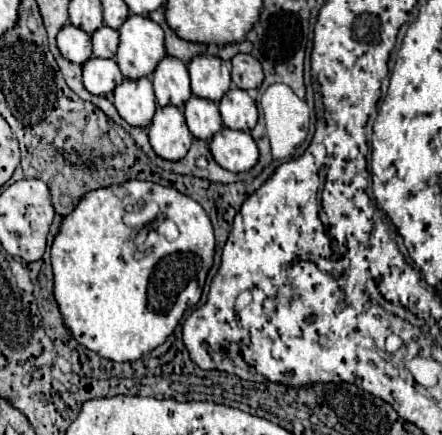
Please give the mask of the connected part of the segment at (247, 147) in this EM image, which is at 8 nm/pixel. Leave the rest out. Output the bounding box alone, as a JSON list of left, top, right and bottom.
[208,128,258,172]

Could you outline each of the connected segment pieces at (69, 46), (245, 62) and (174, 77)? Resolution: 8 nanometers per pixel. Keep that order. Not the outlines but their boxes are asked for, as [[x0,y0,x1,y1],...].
[[56,24,92,64],[232,54,262,90],[152,56,190,106]]

